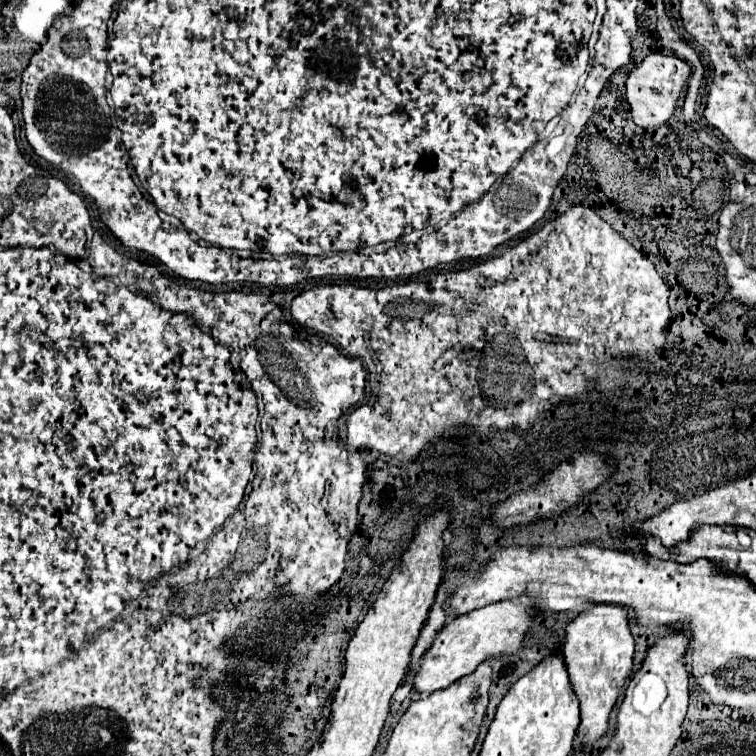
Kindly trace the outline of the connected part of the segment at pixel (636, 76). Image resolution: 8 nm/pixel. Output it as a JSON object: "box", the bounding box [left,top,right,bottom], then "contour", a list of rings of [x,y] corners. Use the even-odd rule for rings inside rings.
{"box":[626,53,692,127],"contour":[[[650,53],[638,69],[634,69],[626,79],[626,99],[630,103],[632,119],[640,127],[658,127],[670,119],[670,115],[676,109],[678,97],[682,89],[688,83],[692,69],[688,63],[678,59],[676,55],[662,55],[662,53]]]}

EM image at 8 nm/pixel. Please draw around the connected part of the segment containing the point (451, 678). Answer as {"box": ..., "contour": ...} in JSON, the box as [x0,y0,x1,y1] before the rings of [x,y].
{"box":[404,597,538,693],"contour":[[[516,597],[514,601],[492,603],[446,621],[444,627],[436,633],[428,651],[422,655],[420,667],[416,669],[412,679],[406,679],[404,683],[410,683],[418,693],[434,693],[472,673],[486,659],[496,659],[504,653],[516,653],[528,627],[532,625],[534,615],[538,615],[534,601],[530,601],[530,597]]]}

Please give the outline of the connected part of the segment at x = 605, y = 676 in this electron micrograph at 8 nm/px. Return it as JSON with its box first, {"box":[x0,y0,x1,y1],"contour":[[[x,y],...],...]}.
{"box":[562,605,634,745],"contour":[[[594,605],[584,609],[566,627],[566,641],[562,657],[572,681],[572,689],[580,701],[580,745],[590,745],[598,741],[608,729],[608,715],[632,673],[634,639],[630,635],[628,615],[616,605]]]}

